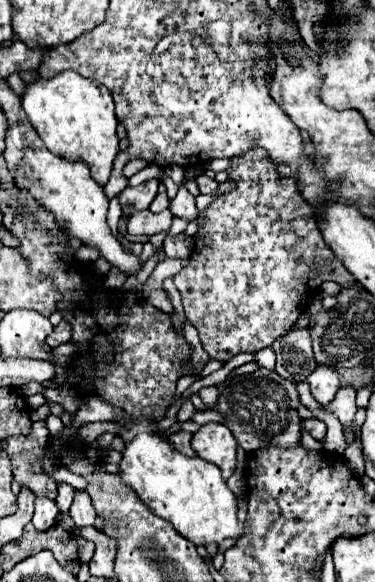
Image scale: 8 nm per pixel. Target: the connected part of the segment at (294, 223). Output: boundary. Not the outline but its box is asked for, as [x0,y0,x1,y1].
[173,150,355,362]

